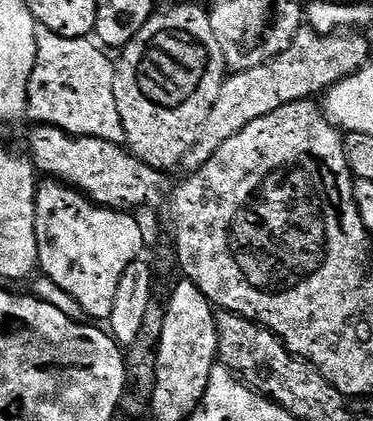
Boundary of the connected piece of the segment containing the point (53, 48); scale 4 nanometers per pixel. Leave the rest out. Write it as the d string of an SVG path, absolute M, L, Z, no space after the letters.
M37 26L37 56L27 77L27 115L35 124L53 125L71 136L126 143L113 93L114 61L92 39L69 39Z

